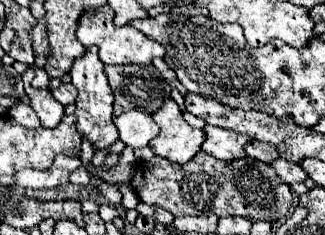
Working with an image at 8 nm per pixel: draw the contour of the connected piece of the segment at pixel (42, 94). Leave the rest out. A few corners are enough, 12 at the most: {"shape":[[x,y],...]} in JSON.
{"shape":[[29,67],[22,74],[26,95],[38,113],[42,127],[56,127],[64,107],[50,91],[32,89],[35,73]]}

